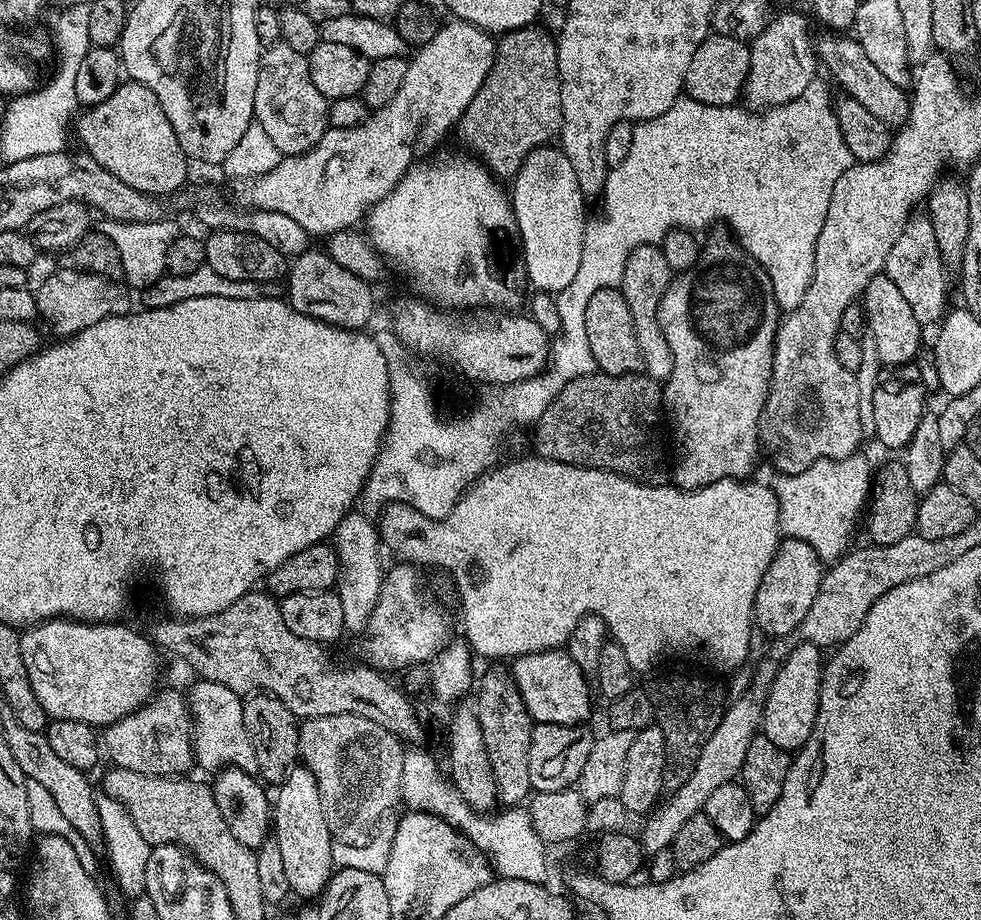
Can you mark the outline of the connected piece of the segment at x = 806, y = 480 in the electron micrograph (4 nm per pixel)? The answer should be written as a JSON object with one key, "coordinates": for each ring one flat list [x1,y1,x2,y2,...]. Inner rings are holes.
{"coordinates":[[855,452,844,459,820,459,801,474,779,473,772,482,773,492,778,498,781,533,810,543,826,564,835,563,849,551,858,514,861,515,871,493,874,472,860,455]]}

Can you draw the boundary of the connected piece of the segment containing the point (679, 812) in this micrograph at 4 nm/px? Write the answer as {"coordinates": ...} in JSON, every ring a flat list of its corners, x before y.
{"coordinates":[[774,659,766,661,757,670,756,685,753,686,752,693,742,697,741,700,734,701,733,704,731,701,725,707,724,717,720,720,718,730,714,730,714,734,710,734,710,742,702,746,702,758,698,758,698,766,694,766,694,774,690,774,690,778,682,782,678,791,667,797,669,800,665,804,663,801,647,813,643,821,645,822,644,833,639,833,638,836,640,843,644,845,645,853,651,854,663,848,671,848,678,830,682,830,682,826,690,822,690,818,703,813,710,794,714,794,718,786,735,781,739,777,740,767,746,758,746,750,757,736,764,719,764,697,768,691,768,685,776,677,777,667,777,661]]}

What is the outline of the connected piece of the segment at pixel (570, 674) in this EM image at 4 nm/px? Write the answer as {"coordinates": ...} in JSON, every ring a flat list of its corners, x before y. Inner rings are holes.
{"coordinates":[[553,650,517,656,511,661,510,671,516,683,516,688,522,694,522,702,536,724,583,725,585,723,584,719,591,714,593,689,590,687,589,677,576,665,574,658,568,656,567,651]]}

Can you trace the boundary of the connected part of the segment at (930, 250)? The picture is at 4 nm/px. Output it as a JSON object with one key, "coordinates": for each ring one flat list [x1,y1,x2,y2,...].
{"coordinates":[[920,215,909,220,902,234,898,234,898,242,894,242,894,247,890,249,890,258,886,258,884,263,884,272,890,278,890,282,898,286,899,292,906,298,906,303,910,305,914,318,918,318,921,326,928,326,928,324,936,326,941,323,949,307,948,274,950,272,945,267,942,254,939,253,934,228,929,217]]}

